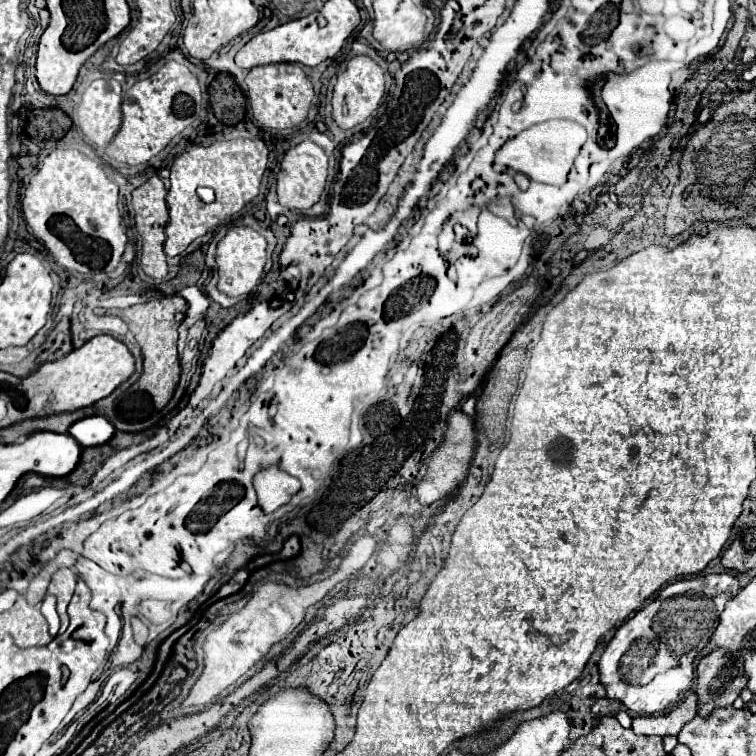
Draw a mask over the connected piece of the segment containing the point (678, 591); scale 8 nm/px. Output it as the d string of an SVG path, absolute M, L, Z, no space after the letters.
M730 573L674 581L660 589L654 601L618 627L598 661L600 683L606 687L608 699L618 699L628 711L644 715L676 705L682 693L692 687L694 659L718 627L724 603L736 597L738 591L738 579Z

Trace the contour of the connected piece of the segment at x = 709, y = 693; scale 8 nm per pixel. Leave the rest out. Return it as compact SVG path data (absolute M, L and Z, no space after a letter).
M714 649L708 655L704 655L696 669L696 693L700 697L698 715L708 717L712 709L718 705L722 707L732 705L734 699L740 695L740 691L746 687L746 683L748 683L748 677L744 675L744 663L738 655L732 655L726 649Z

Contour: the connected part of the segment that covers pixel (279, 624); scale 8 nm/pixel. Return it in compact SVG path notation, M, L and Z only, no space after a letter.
M366 535L366 537L360 537L358 541L354 541L348 547L346 557L342 557L338 571L324 581L304 585L304 587L298 587L298 589L286 587L286 585L280 585L280 583L264 583L252 595L252 599L246 603L244 609L234 613L224 625L220 625L218 629L214 629L208 635L208 639L204 643L204 655L206 655L204 657L204 673L194 683L190 695L184 699L184 705L198 705L198 707L208 705L220 691L230 687L254 663L264 659L264 655L270 651L270 647L274 643L286 639L304 621L306 607L318 603L336 583L340 583L342 579L360 571L366 565L366 561L372 557L374 551L376 551L376 539L372 535Z

